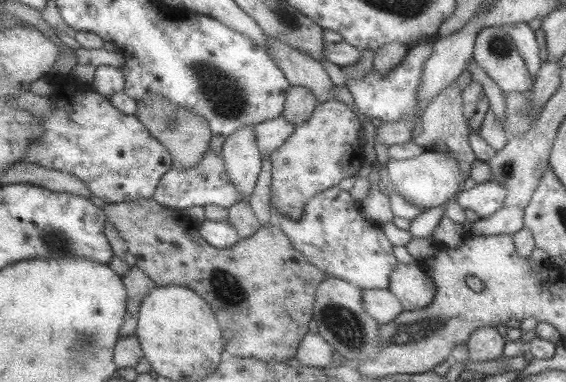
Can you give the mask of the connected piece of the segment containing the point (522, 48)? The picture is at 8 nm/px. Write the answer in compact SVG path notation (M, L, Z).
M515 22L514 24L501 24L500 27L503 31L510 35L510 38L514 41L516 50L523 57L523 63L529 72L531 78L534 78L541 62L538 57L538 42L534 37L534 31L528 27L526 22Z

